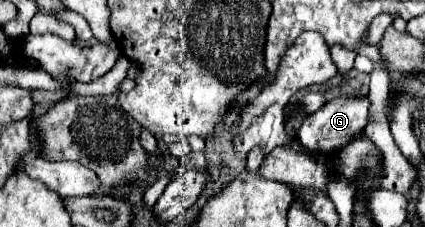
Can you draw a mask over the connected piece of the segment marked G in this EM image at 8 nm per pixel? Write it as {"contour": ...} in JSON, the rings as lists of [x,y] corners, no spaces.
{"contour":[[[342,95],[342,97],[334,97],[330,101],[326,101],[326,105],[322,109],[318,109],[314,115],[310,115],[300,131],[298,131],[298,141],[312,149],[312,151],[320,151],[320,153],[334,153],[338,149],[342,149],[344,145],[348,145],[350,141],[354,141],[360,133],[364,133],[366,125],[370,123],[370,97],[350,97],[350,95]]]}

